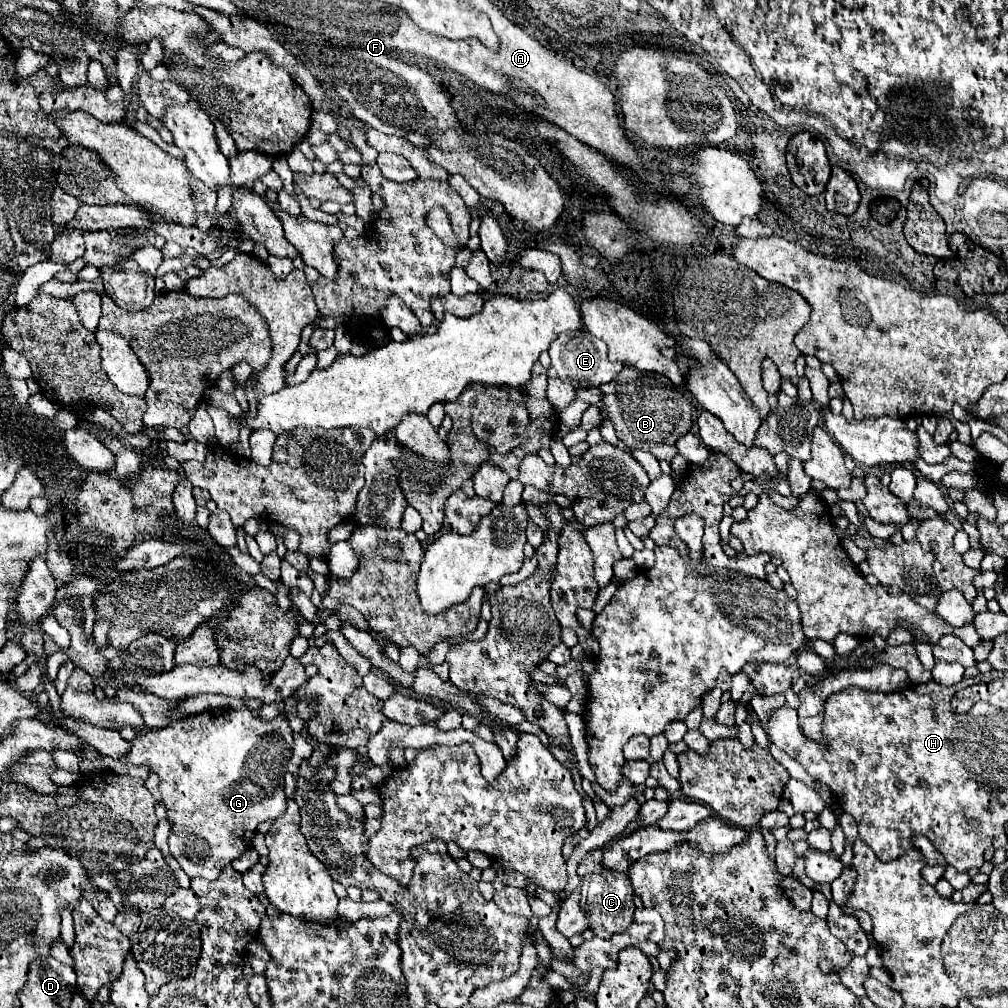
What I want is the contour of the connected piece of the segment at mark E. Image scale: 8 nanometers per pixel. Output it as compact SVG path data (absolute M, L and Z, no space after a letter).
M583 329L561 333L559 339L551 343L549 355L551 355L551 365L557 371L559 379L563 383L573 385L575 389L581 389L581 387L599 387L603 383L609 383L609 379L613 379L613 375L617 375L623 369L621 363L613 363L613 361L607 359L607 347L605 347L605 343L601 339L591 337Z

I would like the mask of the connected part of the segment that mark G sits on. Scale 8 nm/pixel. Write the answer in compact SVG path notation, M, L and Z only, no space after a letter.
M211 709L199 715L177 719L163 729L149 729L145 735L139 733L131 743L127 763L147 763L157 771L161 779L159 791L163 793L163 805L167 807L167 819L173 825L169 835L169 849L181 869L191 879L217 879L221 867L229 865L251 845L253 833L261 821L277 819L285 813L283 775L287 773L291 755L293 731L285 713L271 721L263 721L251 709Z

